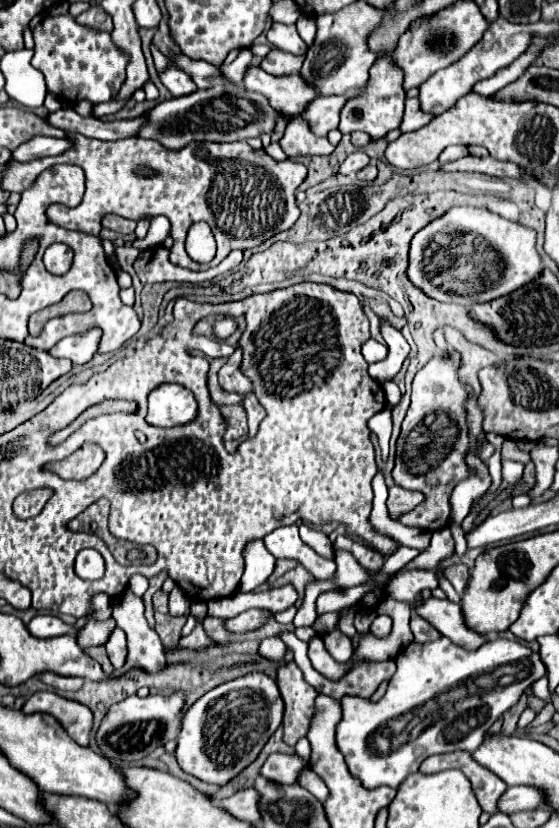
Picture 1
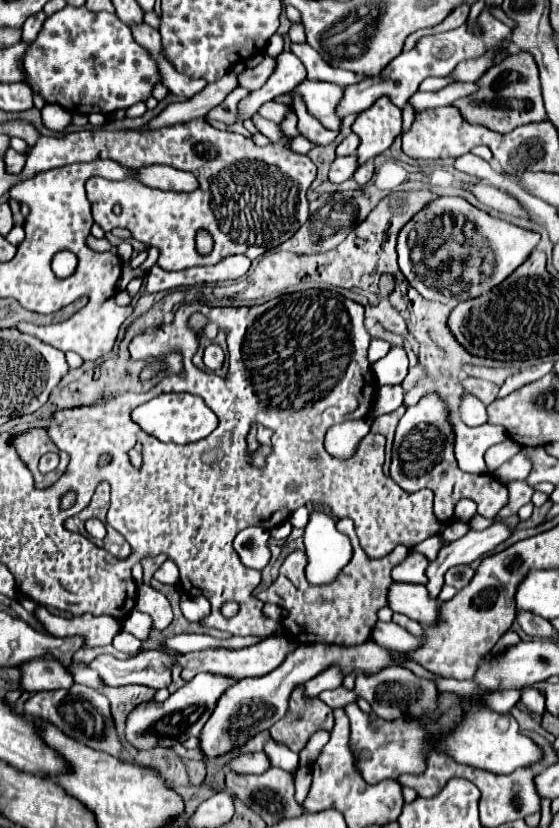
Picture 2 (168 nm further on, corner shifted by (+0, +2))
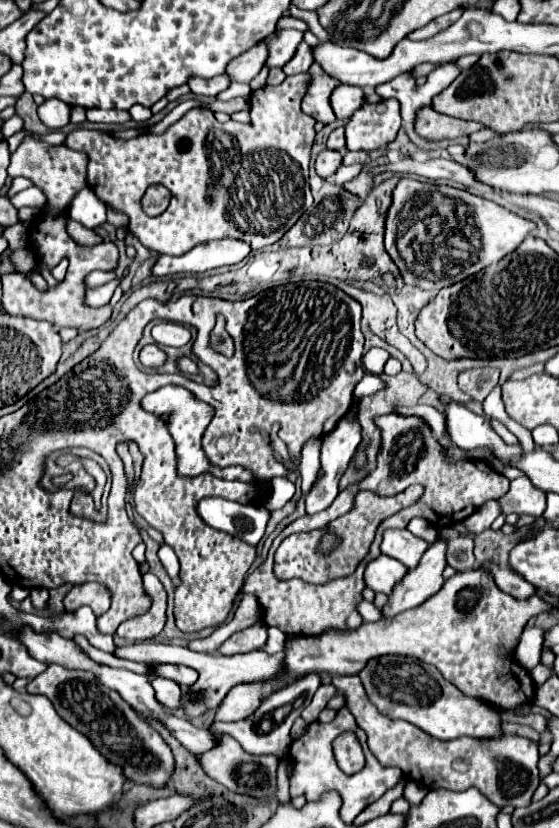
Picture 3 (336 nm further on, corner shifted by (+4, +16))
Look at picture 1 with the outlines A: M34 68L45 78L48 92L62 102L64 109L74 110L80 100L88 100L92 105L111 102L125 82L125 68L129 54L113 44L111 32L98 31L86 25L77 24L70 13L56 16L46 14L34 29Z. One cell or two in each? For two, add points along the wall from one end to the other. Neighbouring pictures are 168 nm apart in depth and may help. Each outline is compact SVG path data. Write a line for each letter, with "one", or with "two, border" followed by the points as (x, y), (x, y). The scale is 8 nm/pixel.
A: one

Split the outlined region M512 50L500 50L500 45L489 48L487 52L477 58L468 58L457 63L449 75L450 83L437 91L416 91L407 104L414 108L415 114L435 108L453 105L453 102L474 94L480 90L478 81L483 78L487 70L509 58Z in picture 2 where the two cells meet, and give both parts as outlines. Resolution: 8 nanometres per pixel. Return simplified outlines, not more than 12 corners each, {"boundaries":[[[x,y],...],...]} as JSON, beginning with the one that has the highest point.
{"boundaries":[[[489,48],[457,63],[450,82],[478,82],[512,50]],[[450,82],[416,91],[407,104],[415,114],[453,105],[480,90],[478,82]]]}

